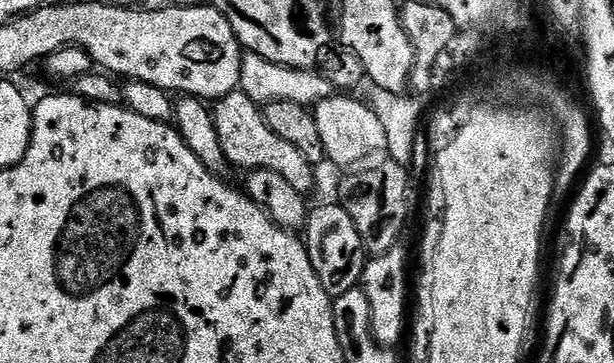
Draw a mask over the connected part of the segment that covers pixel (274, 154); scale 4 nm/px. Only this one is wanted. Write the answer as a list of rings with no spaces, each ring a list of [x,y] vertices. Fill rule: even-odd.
[[[241,89],[225,94],[223,98],[213,103],[214,123],[216,136],[220,136],[220,148],[224,148],[224,156],[229,160],[231,167],[242,169],[242,172],[252,170],[267,170],[276,172],[296,188],[296,192],[304,195],[311,193],[314,186],[316,167],[302,155],[293,144],[288,144],[272,128],[268,128],[263,107],[252,101]]]

